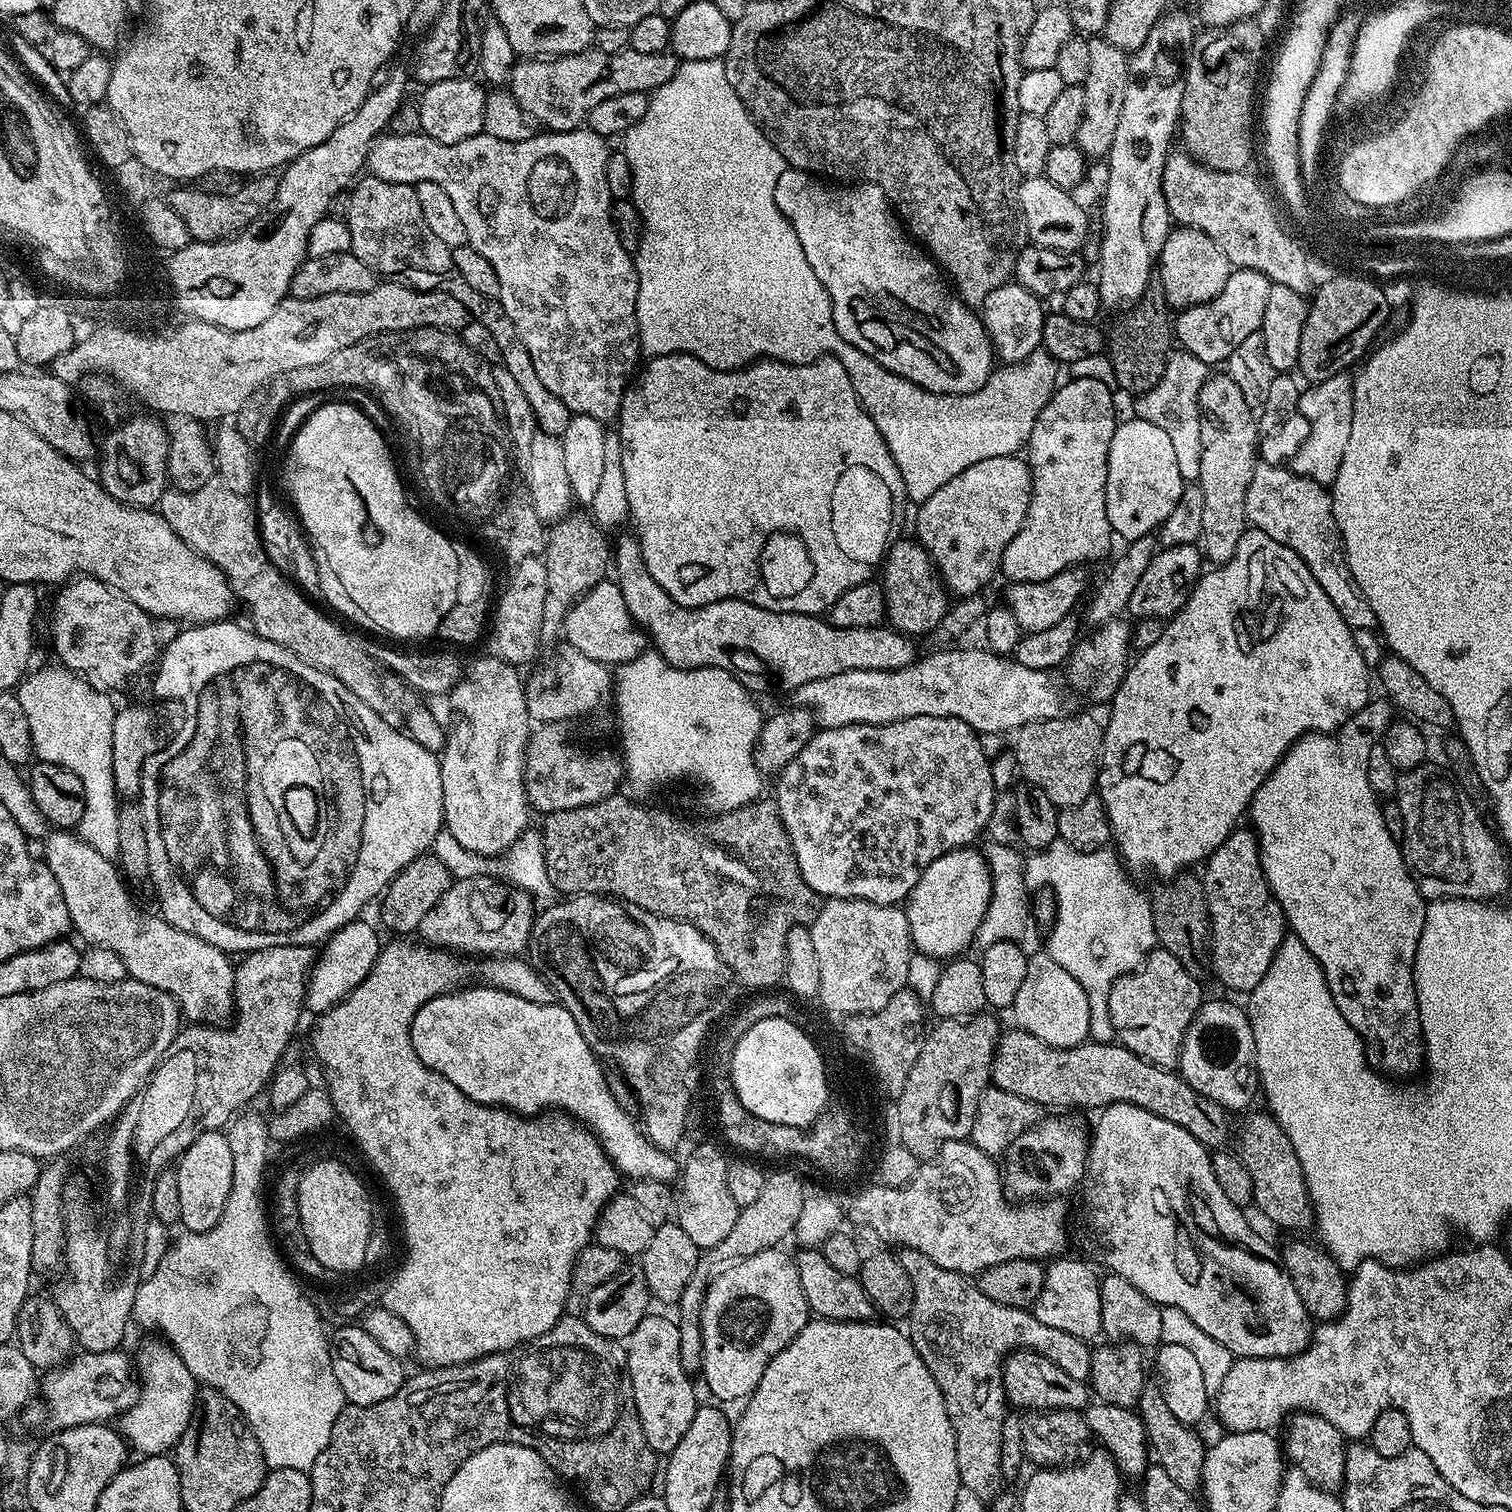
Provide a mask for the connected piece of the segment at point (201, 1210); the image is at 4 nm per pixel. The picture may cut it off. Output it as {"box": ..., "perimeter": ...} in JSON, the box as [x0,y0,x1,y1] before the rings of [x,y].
{"box":[174,1132,234,1232],"perimeter":[[[204,1132],[184,1151],[174,1169],[181,1210],[179,1223],[190,1232],[210,1230],[222,1218],[222,1210],[226,1210],[234,1178],[234,1157],[230,1155],[230,1142],[226,1142],[224,1132]]]}

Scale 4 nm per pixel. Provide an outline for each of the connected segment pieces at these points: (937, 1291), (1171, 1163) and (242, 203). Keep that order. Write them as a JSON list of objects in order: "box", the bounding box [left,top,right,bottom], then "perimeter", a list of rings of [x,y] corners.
[{"box":[898,1248,1092,1502],"perimeter":[[[900,1248],[898,1257],[913,1287],[913,1306],[906,1332],[922,1362],[926,1362],[926,1370],[930,1370],[934,1382],[938,1382],[938,1390],[942,1390],[942,1398],[946,1402],[946,1410],[954,1430],[960,1483],[965,1488],[974,1490],[978,1498],[991,1502],[1001,1494],[1006,1484],[1002,1474],[1002,1422],[1006,1415],[1004,1357],[1009,1352],[1028,1348],[1050,1358],[1054,1366],[1062,1366],[1062,1370],[1066,1370],[1070,1378],[1087,1381],[1092,1374],[1092,1348],[1089,1341],[1074,1334],[1066,1334],[1066,1330],[1046,1326],[1046,1322],[1038,1322],[1036,1315],[1029,1309],[1002,1306],[994,1302],[994,1298],[986,1298],[986,1294],[982,1294],[979,1287],[970,1282],[969,1277],[960,1276],[957,1272],[930,1262],[930,1258],[926,1258],[926,1254],[922,1254],[917,1248]]]},{"box":[1079,1104,1314,1358],"perimeter":[[[1110,1104],[1097,1116],[1100,1117],[1096,1120],[1096,1129],[1091,1129],[1090,1132],[1088,1159],[1082,1187],[1079,1189],[1079,1192],[1081,1191],[1080,1216],[1085,1224],[1084,1248],[1089,1252],[1087,1255],[1097,1265],[1105,1264],[1111,1275],[1126,1278],[1126,1282],[1138,1286],[1138,1290],[1142,1290],[1142,1294],[1146,1294],[1146,1298],[1150,1298],[1156,1304],[1182,1310],[1182,1314],[1187,1314],[1202,1330],[1206,1330],[1206,1334],[1210,1334],[1214,1342],[1226,1346],[1226,1350],[1232,1353],[1233,1357],[1278,1358],[1296,1356],[1303,1352],[1312,1342],[1314,1321],[1309,1316],[1302,1298],[1298,1298],[1298,1290],[1294,1290],[1294,1282],[1277,1261],[1276,1264],[1272,1261],[1271,1242],[1252,1229],[1251,1222],[1244,1217],[1245,1209],[1234,1206],[1234,1202],[1230,1202],[1230,1198],[1222,1194],[1222,1189],[1218,1187],[1218,1178],[1214,1178],[1209,1149],[1200,1144],[1182,1126],[1175,1125],[1174,1122],[1167,1121],[1166,1118],[1159,1117],[1158,1114],[1151,1113],[1142,1106]]]},{"box":[166,174,278,244],"perimeter":[[[256,174],[245,180],[248,181],[246,181],[241,188],[234,189],[235,187],[233,187],[231,191],[207,190],[208,192],[203,192],[202,189],[196,188],[200,186],[172,186],[172,189],[166,193],[166,199],[170,206],[174,206],[174,210],[178,210],[182,222],[186,222],[189,237],[191,237],[193,241],[202,244],[213,244],[216,240],[226,240],[228,237],[241,232],[242,229],[244,229],[244,227],[252,220],[261,219],[261,217],[271,209],[272,205],[275,204],[276,185],[278,183],[275,175]]]}]

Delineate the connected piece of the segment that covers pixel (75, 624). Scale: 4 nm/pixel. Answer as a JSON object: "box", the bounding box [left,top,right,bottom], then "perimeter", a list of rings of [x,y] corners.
{"box":[52,578,158,690],"perimeter":[[[76,578],[71,582],[65,583],[59,589],[60,592],[56,596],[56,601],[52,604],[52,648],[60,655],[59,663],[67,668],[70,672],[75,672],[87,678],[91,684],[101,690],[113,690],[112,688],[120,688],[124,684],[124,679],[127,676],[132,676],[135,672],[140,672],[144,667],[155,665],[158,660],[158,644],[156,648],[156,628],[154,625],[153,617],[149,616],[147,612],[137,606],[134,602],[130,602],[127,598],[116,592],[109,584],[103,584],[101,580],[93,580],[91,578]]]}

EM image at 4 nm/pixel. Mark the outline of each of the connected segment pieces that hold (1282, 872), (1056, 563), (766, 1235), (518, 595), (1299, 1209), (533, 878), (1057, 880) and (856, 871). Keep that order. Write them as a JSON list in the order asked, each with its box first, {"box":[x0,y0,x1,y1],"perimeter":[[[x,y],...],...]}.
[{"box":[1250,698,1426,1078],"perimeter":[[[1379,698],[1369,699],[1366,706],[1362,706],[1362,710],[1358,710],[1358,714],[1354,714],[1354,718],[1350,718],[1342,727],[1337,728],[1335,732],[1307,732],[1301,740],[1295,740],[1290,746],[1290,750],[1280,759],[1280,765],[1276,767],[1274,772],[1271,772],[1262,782],[1262,786],[1258,786],[1258,790],[1254,794],[1250,805],[1250,817],[1252,816],[1251,827],[1254,829],[1257,840],[1260,841],[1260,861],[1262,862],[1262,870],[1266,882],[1270,886],[1270,890],[1274,894],[1274,898],[1282,906],[1284,918],[1287,927],[1290,929],[1291,935],[1296,936],[1306,946],[1306,950],[1310,950],[1310,954],[1314,954],[1314,958],[1322,966],[1322,974],[1326,978],[1326,986],[1330,990],[1330,994],[1334,998],[1334,1002],[1338,1006],[1338,1010],[1342,1014],[1342,1018],[1346,1022],[1350,1022],[1350,1026],[1356,1031],[1357,1037],[1361,1041],[1367,1042],[1370,1045],[1370,1060],[1373,1065],[1381,1073],[1387,1074],[1392,1078],[1408,1078],[1411,1072],[1421,1071],[1422,1065],[1426,1060],[1426,1049],[1424,1046],[1424,1032],[1420,1028],[1420,1011],[1418,1010],[1418,1002],[1416,1001],[1416,981],[1412,979],[1412,971],[1414,970],[1414,962],[1416,961],[1416,951],[1418,950],[1418,938],[1422,938],[1422,926],[1426,922],[1426,901],[1420,892],[1420,887],[1414,882],[1414,878],[1408,873],[1408,867],[1404,861],[1404,853],[1401,845],[1394,838],[1390,838],[1390,830],[1386,830],[1386,822],[1384,821],[1384,809],[1381,801],[1376,795],[1376,791],[1370,786],[1370,778],[1366,778],[1366,770],[1368,769],[1368,759],[1370,758],[1370,750],[1374,750],[1374,746],[1381,743],[1384,739],[1384,732],[1391,726],[1394,719],[1394,709],[1387,699]]]},{"box":[1000,376,1118,584],"perimeter":[[[1080,376],[1077,380],[1070,381],[1069,384],[1061,383],[1056,391],[1052,393],[1052,397],[1046,402],[1044,409],[1038,414],[1038,418],[1034,422],[1034,430],[1030,434],[1026,445],[1028,469],[1032,471],[1030,506],[1028,507],[1026,518],[1018,530],[1018,534],[1014,534],[1010,546],[1006,546],[1006,550],[1002,554],[1002,562],[1000,563],[1000,572],[1002,576],[1008,579],[1008,582],[1021,584],[1022,582],[1042,582],[1046,578],[1054,578],[1054,574],[1058,574],[1067,568],[1087,565],[1089,563],[1087,560],[1102,559],[1107,554],[1112,540],[1114,541],[1112,527],[1106,518],[1106,498],[1104,497],[1106,494],[1106,474],[1108,473],[1108,451],[1110,450],[1110,442],[1114,438],[1114,430],[1118,423],[1118,417],[1116,417],[1115,412],[1116,404],[1112,401],[1113,389],[1109,388],[1102,381],[1095,380],[1092,376]]]},{"box":[678,1171,805,1374],"perimeter":[[[769,1171],[762,1182],[758,1199],[750,1202],[750,1206],[740,1209],[738,1222],[734,1222],[730,1234],[726,1234],[726,1238],[722,1238],[718,1246],[701,1251],[698,1266],[694,1266],[694,1274],[690,1274],[690,1282],[686,1282],[686,1290],[682,1290],[678,1301],[678,1309],[680,1308],[678,1354],[682,1358],[682,1370],[686,1370],[689,1374],[699,1373],[704,1362],[700,1315],[704,1295],[709,1284],[712,1283],[713,1276],[725,1266],[753,1252],[765,1252],[771,1248],[779,1249],[783,1245],[780,1243],[787,1236],[789,1239],[795,1233],[798,1214],[802,1212],[805,1199],[804,1184],[794,1173]]]},{"box":[490,555,546,666],"perimeter":[[[532,555],[516,562],[511,570],[513,572],[508,576],[508,585],[505,586],[500,601],[497,604],[495,601],[494,611],[490,616],[490,632],[492,628],[492,640],[496,643],[495,651],[499,659],[513,666],[531,665],[537,659],[536,651],[542,645],[540,631],[542,606],[546,606],[546,566],[539,555]]]},{"box":[1235,1110,1314,1229],"perimeter":[[[1264,1110],[1255,1112],[1248,1114],[1253,1116],[1243,1117],[1244,1125],[1240,1128],[1240,1137],[1235,1145],[1240,1161],[1246,1170],[1250,1170],[1250,1179],[1254,1182],[1255,1207],[1260,1207],[1261,1214],[1280,1228],[1311,1229],[1314,1213],[1306,1178],[1302,1174],[1302,1162],[1298,1162],[1294,1146],[1290,1146],[1290,1138],[1286,1138],[1286,1130],[1278,1126],[1273,1116]]]},{"box":[431,830,558,909],"perimeter":[[[441,830],[436,835],[431,851],[442,863],[452,871],[453,877],[458,880],[469,880],[475,876],[491,876],[504,880],[513,880],[517,889],[523,890],[531,894],[538,901],[541,909],[549,908],[558,903],[558,893],[554,882],[550,882],[550,874],[546,870],[543,862],[536,862],[533,868],[520,868],[523,860],[539,861],[542,856],[542,840],[539,835],[536,836],[532,830],[525,831],[524,835],[512,845],[510,854],[501,856],[479,856],[470,850],[466,850],[466,846],[462,846],[462,842],[458,842],[458,838],[454,838],[454,834],[450,834],[446,830]]]},{"box":[1024,838,1157,1042],"perimeter":[[[1059,838],[1050,846],[1033,851],[1024,864],[1024,880],[1028,888],[1049,888],[1055,896],[1056,914],[1049,929],[1046,951],[1086,990],[1086,998],[1090,1002],[1090,1036],[1096,1042],[1108,1042],[1114,1036],[1108,1017],[1108,995],[1112,984],[1127,972],[1136,971],[1157,947],[1149,897],[1143,896],[1128,879],[1129,873],[1115,851],[1107,847],[1090,852],[1076,851]]]},{"box":[774,716,998,905],"perimeter":[[[915,716],[905,720],[895,720],[889,724],[847,724],[837,728],[820,728],[802,750],[775,777],[776,793],[774,799],[782,826],[790,840],[792,854],[798,870],[817,896],[821,898],[846,898],[847,900],[869,900],[875,904],[899,905],[907,901],[918,878],[938,858],[956,848],[966,848],[973,843],[976,835],[983,833],[990,821],[991,811],[998,793],[988,756],[980,745],[981,737],[966,722],[953,716]]]}]

